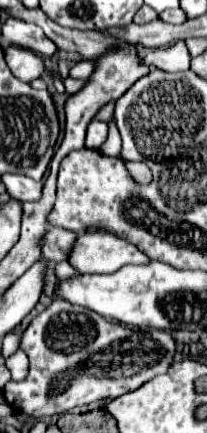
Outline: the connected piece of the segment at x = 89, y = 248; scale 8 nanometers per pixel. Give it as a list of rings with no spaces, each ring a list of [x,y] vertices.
[[[84,232],[78,234],[68,262],[80,274],[96,272],[96,274],[112,274],[126,264],[146,264],[150,262],[136,246],[106,232]]]

